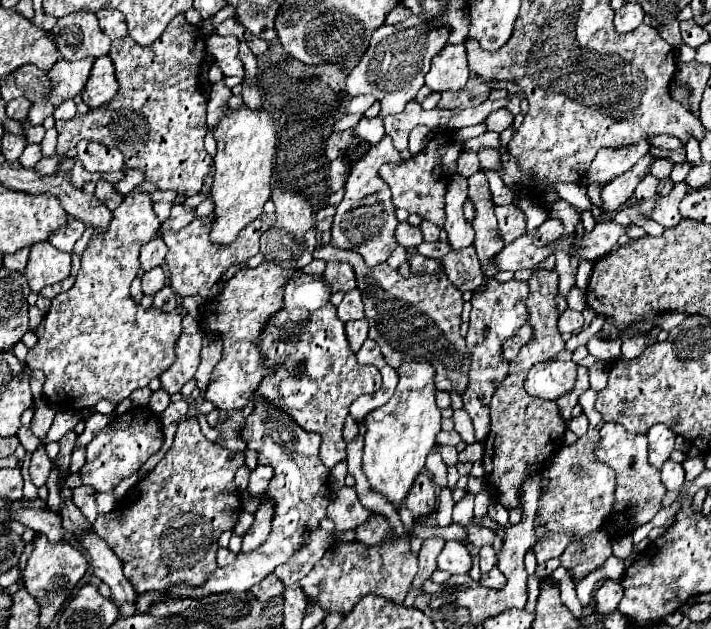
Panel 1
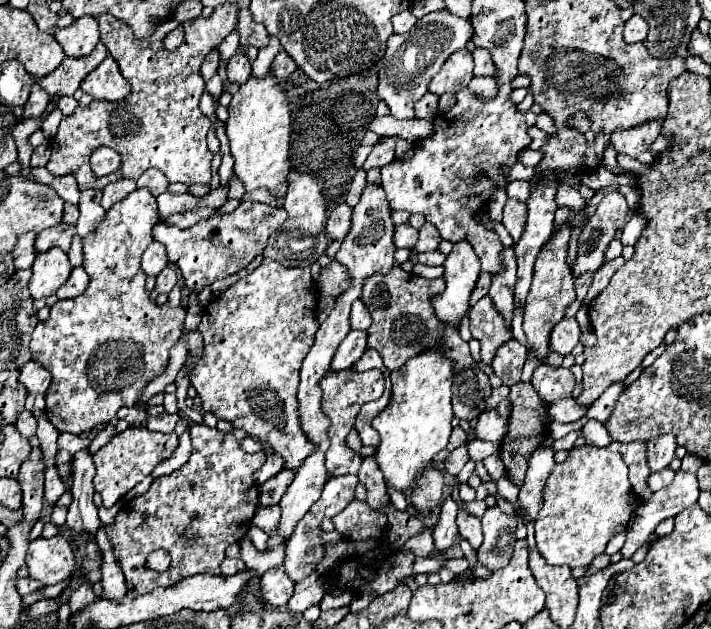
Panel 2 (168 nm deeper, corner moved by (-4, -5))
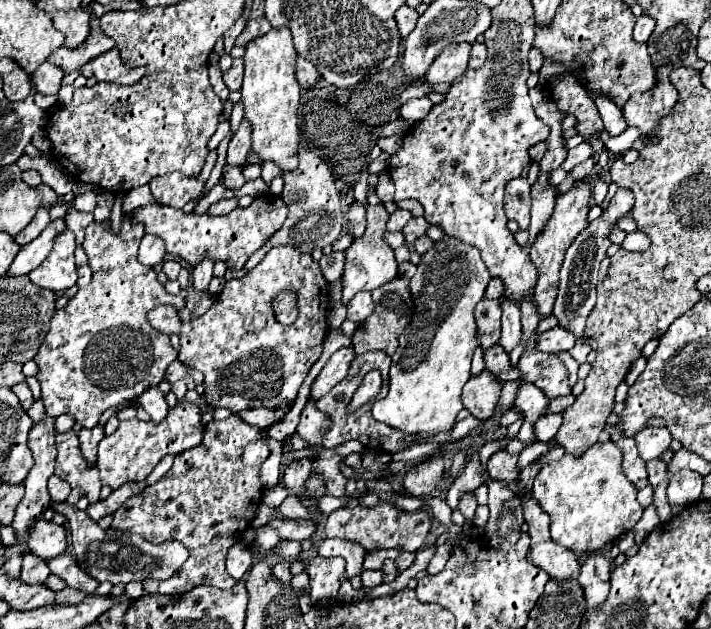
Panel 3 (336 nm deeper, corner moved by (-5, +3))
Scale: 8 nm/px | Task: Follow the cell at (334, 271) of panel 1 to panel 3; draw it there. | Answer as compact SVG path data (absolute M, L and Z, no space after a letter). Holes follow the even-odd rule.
M331 252L331 254L325 254L321 260L321 272L325 276L325 280L329 284L333 284L335 280L341 278L341 272L343 272L343 264L345 264L345 254L343 252Z

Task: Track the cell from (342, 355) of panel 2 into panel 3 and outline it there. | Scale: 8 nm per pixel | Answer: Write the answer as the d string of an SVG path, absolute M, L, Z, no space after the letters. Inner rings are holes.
M345 346L341 350L337 350L325 364L325 368L321 370L321 374L315 378L313 388L311 388L311 396L315 400L319 400L323 394L327 394L337 382L341 382L347 376L347 368L351 364L351 360L355 358L355 350L351 346Z

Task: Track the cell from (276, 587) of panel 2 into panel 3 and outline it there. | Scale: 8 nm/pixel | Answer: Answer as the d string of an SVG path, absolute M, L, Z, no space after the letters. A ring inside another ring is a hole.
M281 560L281 562L277 562L275 566L273 566L273 576L277 578L277 580L281 580L281 582L289 582L291 580L291 570L289 570L289 562L285 562L285 560Z

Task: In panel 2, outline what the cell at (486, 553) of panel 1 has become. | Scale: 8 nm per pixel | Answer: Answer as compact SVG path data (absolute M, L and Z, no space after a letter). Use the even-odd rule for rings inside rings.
M498 506L488 508L482 516L484 526L484 542L478 548L478 560L490 572L500 570L508 564L514 542L516 542L516 526L518 518L504 514Z

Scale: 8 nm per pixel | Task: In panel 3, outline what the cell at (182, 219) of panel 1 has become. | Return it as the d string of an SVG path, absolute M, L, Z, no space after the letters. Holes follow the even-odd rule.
M243 120L239 130L235 132L235 136L229 142L227 162L225 162L223 170L227 170L229 166L243 166L247 162L249 150L251 150L251 126L247 124L247 120Z

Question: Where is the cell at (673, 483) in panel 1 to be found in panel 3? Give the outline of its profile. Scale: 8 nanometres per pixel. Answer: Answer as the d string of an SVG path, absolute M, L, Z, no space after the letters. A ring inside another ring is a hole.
M657 458L657 460L647 462L647 474L649 474L649 484L655 488L657 484L669 478L669 468L661 458Z

